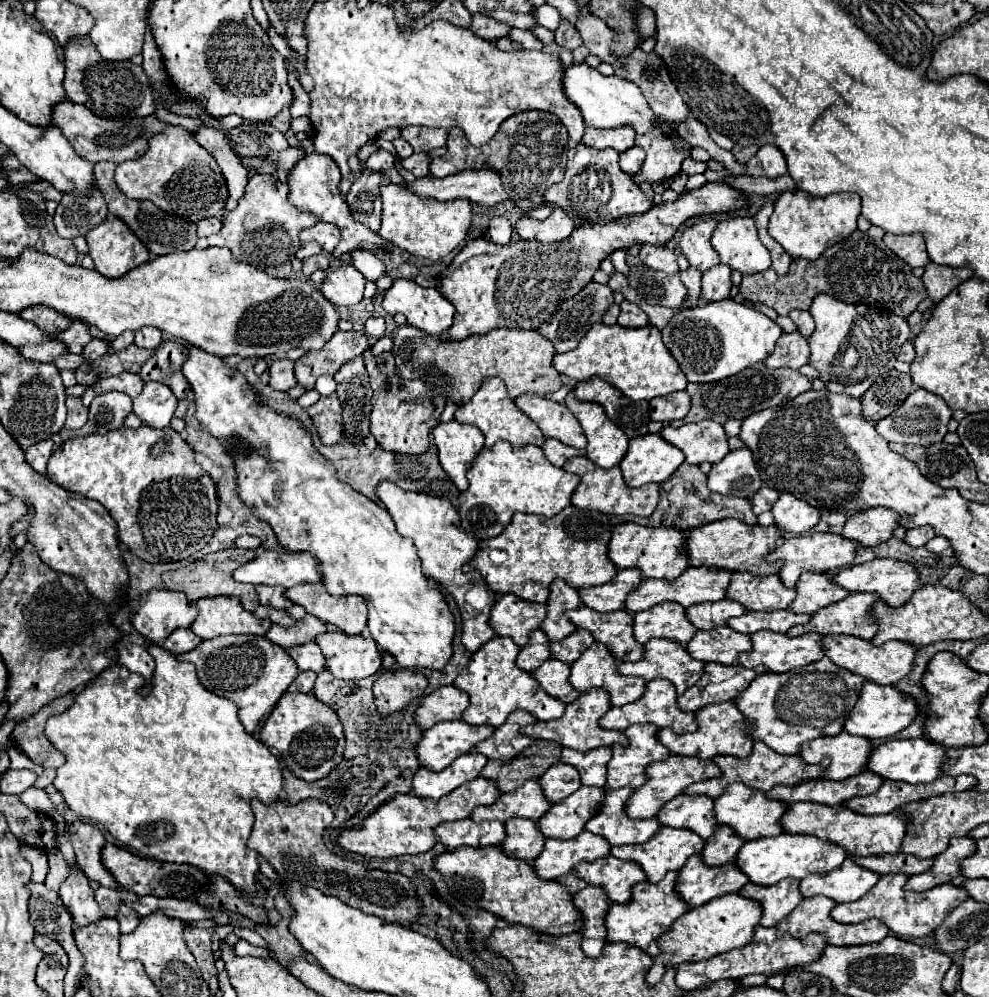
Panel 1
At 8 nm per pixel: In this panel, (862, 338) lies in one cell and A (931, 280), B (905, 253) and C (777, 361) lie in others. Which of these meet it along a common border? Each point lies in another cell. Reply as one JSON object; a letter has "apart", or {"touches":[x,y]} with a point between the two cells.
{"A":"apart","B":"apart","C":{"touches":[809,351]}}

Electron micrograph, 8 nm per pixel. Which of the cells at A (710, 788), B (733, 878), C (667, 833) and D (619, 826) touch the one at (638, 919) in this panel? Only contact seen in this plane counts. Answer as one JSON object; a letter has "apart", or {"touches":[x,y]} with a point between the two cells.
{"A":"apart","B":{"touches":[680,893]},"C":{"touches":[662,877]},"D":"apart"}

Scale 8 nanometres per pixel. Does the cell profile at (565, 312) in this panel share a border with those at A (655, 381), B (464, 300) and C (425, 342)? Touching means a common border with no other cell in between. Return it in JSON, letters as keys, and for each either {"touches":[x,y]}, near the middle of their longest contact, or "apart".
{"A":{"touches":[580,339]},"B":{"touches":[563,302]},"C":{"touches":[549,339]}}

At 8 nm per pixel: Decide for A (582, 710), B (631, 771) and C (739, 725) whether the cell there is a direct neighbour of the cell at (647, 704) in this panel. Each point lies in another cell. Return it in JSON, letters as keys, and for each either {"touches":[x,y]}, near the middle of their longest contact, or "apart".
{"A":{"touches":[608,728]},"B":{"touches":[642,723]},"C":{"touches":[684,732]}}

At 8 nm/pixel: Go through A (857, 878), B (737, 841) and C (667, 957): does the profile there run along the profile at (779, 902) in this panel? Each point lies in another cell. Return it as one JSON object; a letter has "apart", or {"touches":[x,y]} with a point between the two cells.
{"A":{"touches":[800,889]},"B":"apart","C":{"touches":[754,900]}}

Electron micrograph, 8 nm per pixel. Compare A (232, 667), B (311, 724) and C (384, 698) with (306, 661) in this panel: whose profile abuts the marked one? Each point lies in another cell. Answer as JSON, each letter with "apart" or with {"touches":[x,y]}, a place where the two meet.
{"A":{"touches":[293,660]},"B":"apart","C":"apart"}

